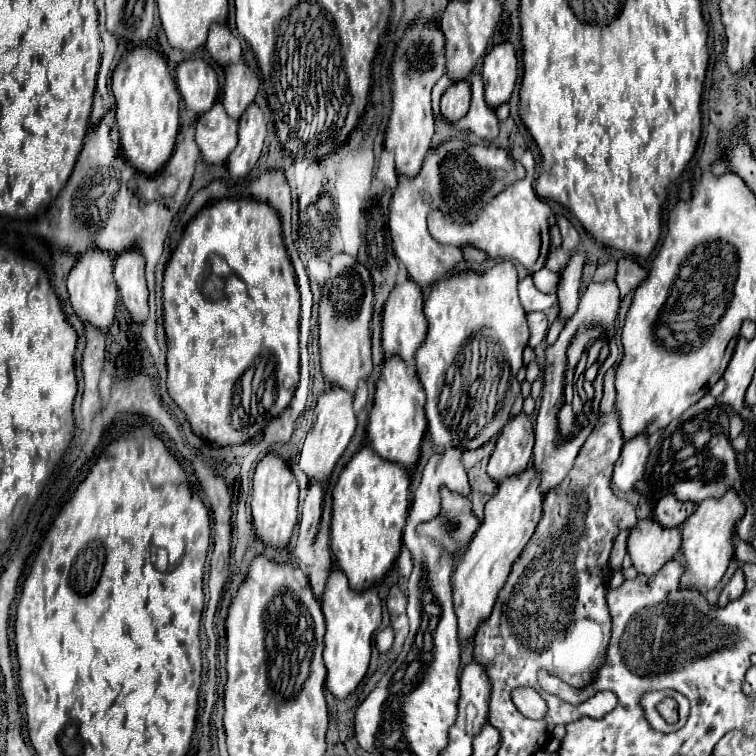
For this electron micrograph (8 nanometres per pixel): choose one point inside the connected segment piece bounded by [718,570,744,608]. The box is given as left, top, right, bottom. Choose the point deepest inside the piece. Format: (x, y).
(734, 588)

